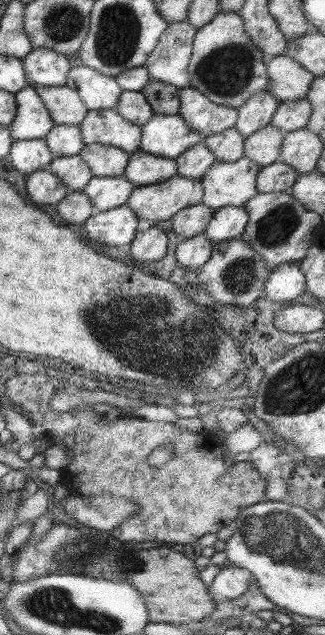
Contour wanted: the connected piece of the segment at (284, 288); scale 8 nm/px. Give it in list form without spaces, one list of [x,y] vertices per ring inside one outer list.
[[[297,263],[277,265],[269,273],[263,287],[262,297],[272,301],[298,301],[306,292],[305,278]]]

